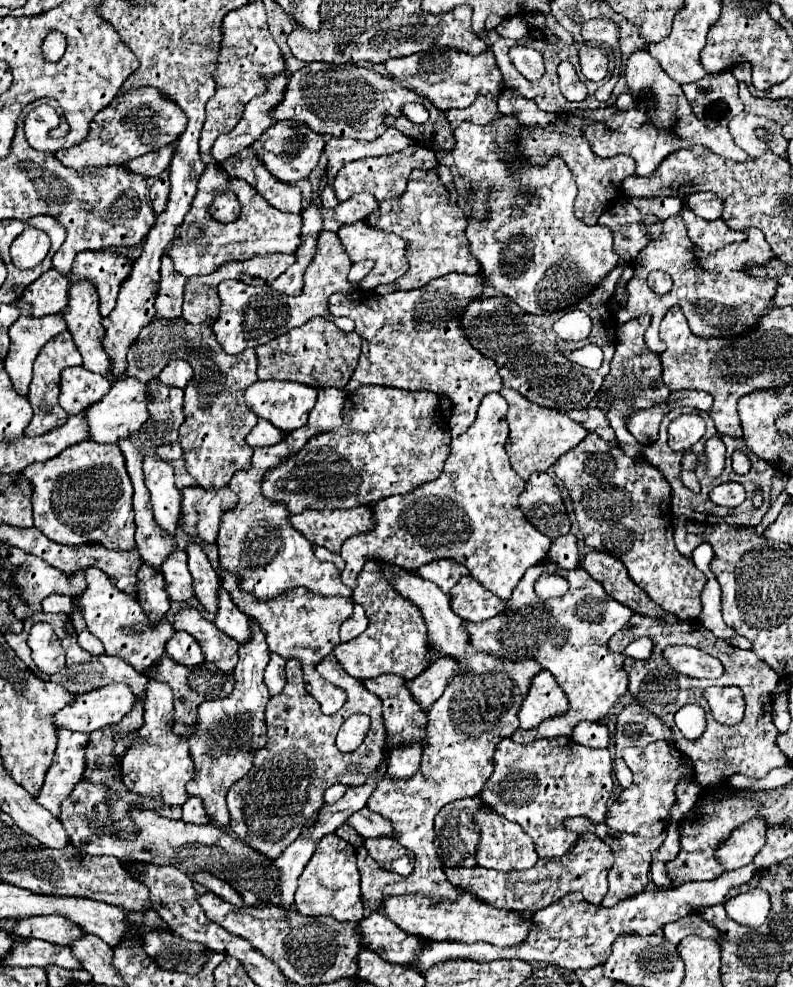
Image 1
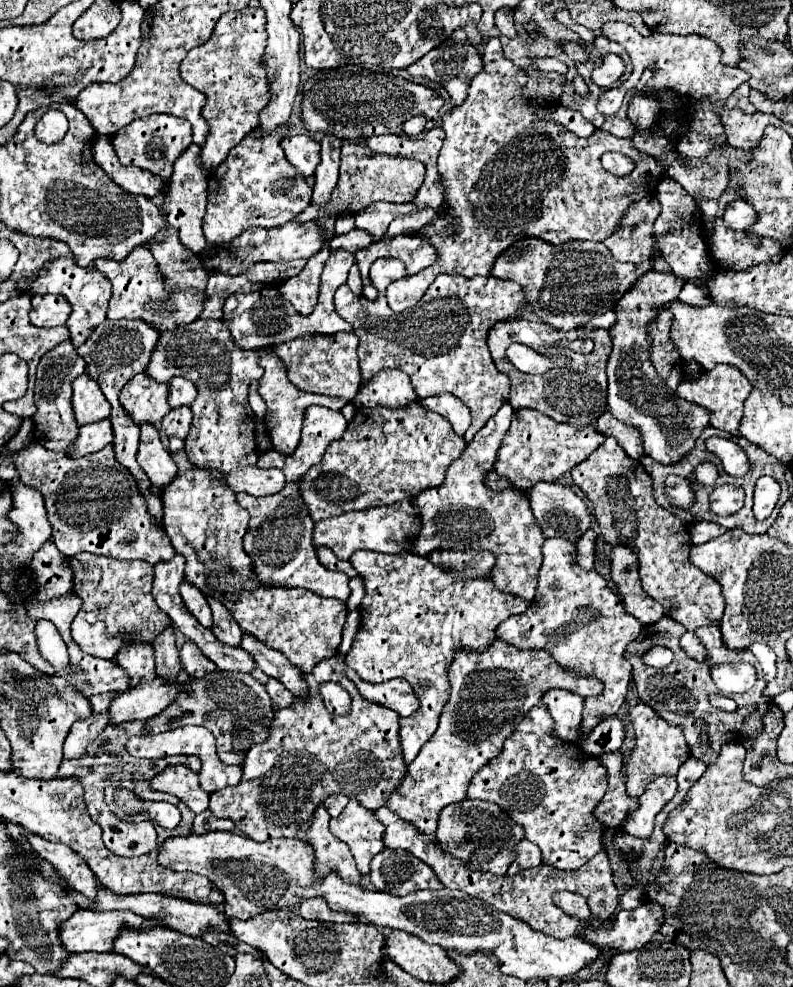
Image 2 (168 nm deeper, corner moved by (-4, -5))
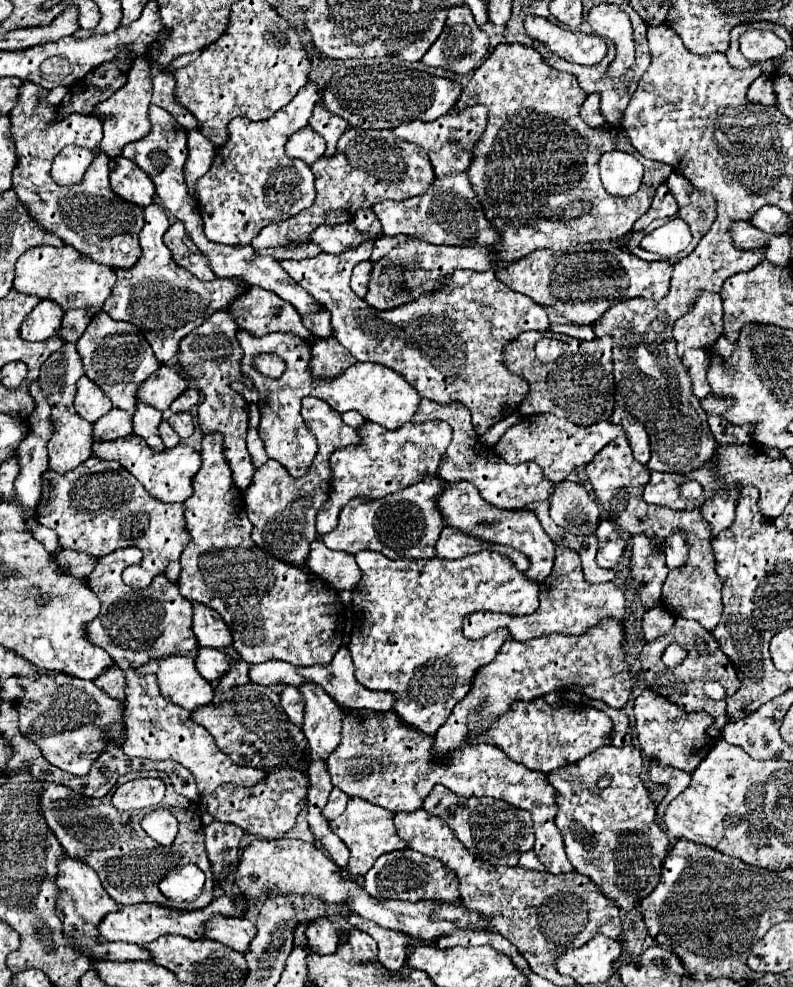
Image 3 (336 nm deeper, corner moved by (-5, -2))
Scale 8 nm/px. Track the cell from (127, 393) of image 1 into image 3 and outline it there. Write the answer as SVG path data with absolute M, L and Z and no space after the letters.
M160 366L154 376L148 376L138 388L138 398L158 410L168 410L168 406L188 388L188 374L176 366Z

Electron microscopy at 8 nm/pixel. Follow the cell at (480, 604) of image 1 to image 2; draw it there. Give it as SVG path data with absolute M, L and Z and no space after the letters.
M355 551L349 561L355 567L355 571L365 579L365 597L359 607L361 627L351 651L345 657L345 663L353 667L363 681L369 683L381 683L395 677L403 677L413 685L413 691L421 699L421 709L415 711L415 715L401 719L399 723L403 759L405 763L411 763L437 729L441 707L449 697L447 671L449 663L453 661L453 651L457 647L481 651L481 647L487 647L491 641L495 641L497 625L515 613L523 613L525 607L529 607L529 603L513 595L501 595L501 591L493 587L493 581L489 577L461 579L437 565L431 565L429 559L421 559L413 553L389 555L377 551Z

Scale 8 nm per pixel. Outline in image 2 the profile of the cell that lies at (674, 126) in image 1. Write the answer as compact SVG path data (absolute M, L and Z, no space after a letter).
M605 153L601 157L601 163L607 171L611 171L613 175L617 177L624 177L628 175L635 167L635 164L632 159L625 159L623 155L619 153Z

